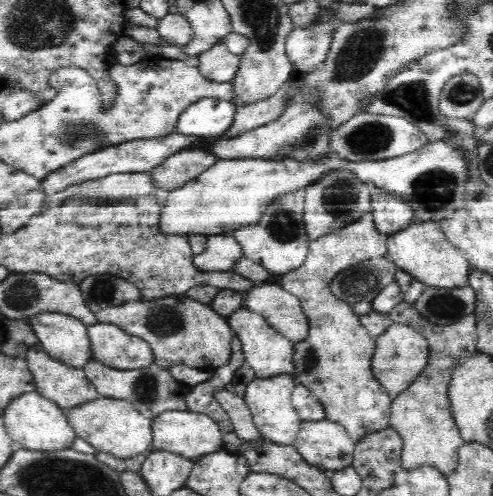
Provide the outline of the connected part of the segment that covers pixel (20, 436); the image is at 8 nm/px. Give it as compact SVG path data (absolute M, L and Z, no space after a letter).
M36 391L26 393L13 401L2 414L6 430L15 447L38 451L52 451L71 448L77 440L76 430L68 424L64 408Z

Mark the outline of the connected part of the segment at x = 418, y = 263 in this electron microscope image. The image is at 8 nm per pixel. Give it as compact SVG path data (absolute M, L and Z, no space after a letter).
M415 219L407 229L388 235L387 257L397 268L405 270L416 280L431 287L458 289L469 284L468 274L471 274L471 269L468 261L456 250L456 246L445 240L445 234L439 228L439 221Z

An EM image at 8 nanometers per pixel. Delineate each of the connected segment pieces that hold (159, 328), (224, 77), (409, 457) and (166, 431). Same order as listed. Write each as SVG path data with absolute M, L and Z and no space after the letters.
M179 295L126 302L106 307L96 313L100 323L112 323L132 335L144 338L152 346L156 365L167 369L172 364L184 363L190 368L216 369L230 362L232 329L227 319L211 305Z
M223 42L193 60L206 80L231 82L238 72L241 54L232 54Z
M402 301L390 312L394 323L408 323L428 339L429 358L418 378L391 402L390 427L399 434L403 448L401 465L406 470L432 466L449 477L458 466L458 451L465 443L453 420L448 387L456 367L477 350L477 326L474 315L465 315L455 323L438 326L422 318L413 303Z
M169 410L152 418L154 450L166 450L182 455L184 458L200 457L222 450L223 434L221 427L207 414L190 410Z

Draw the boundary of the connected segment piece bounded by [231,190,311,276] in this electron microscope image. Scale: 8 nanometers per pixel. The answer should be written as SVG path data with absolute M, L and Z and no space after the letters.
M300 190L296 194L276 198L276 201L268 206L268 209L260 216L260 220L256 224L231 231L234 239L240 244L245 258L280 276L304 265L311 243L303 221L304 196L305 190Z

